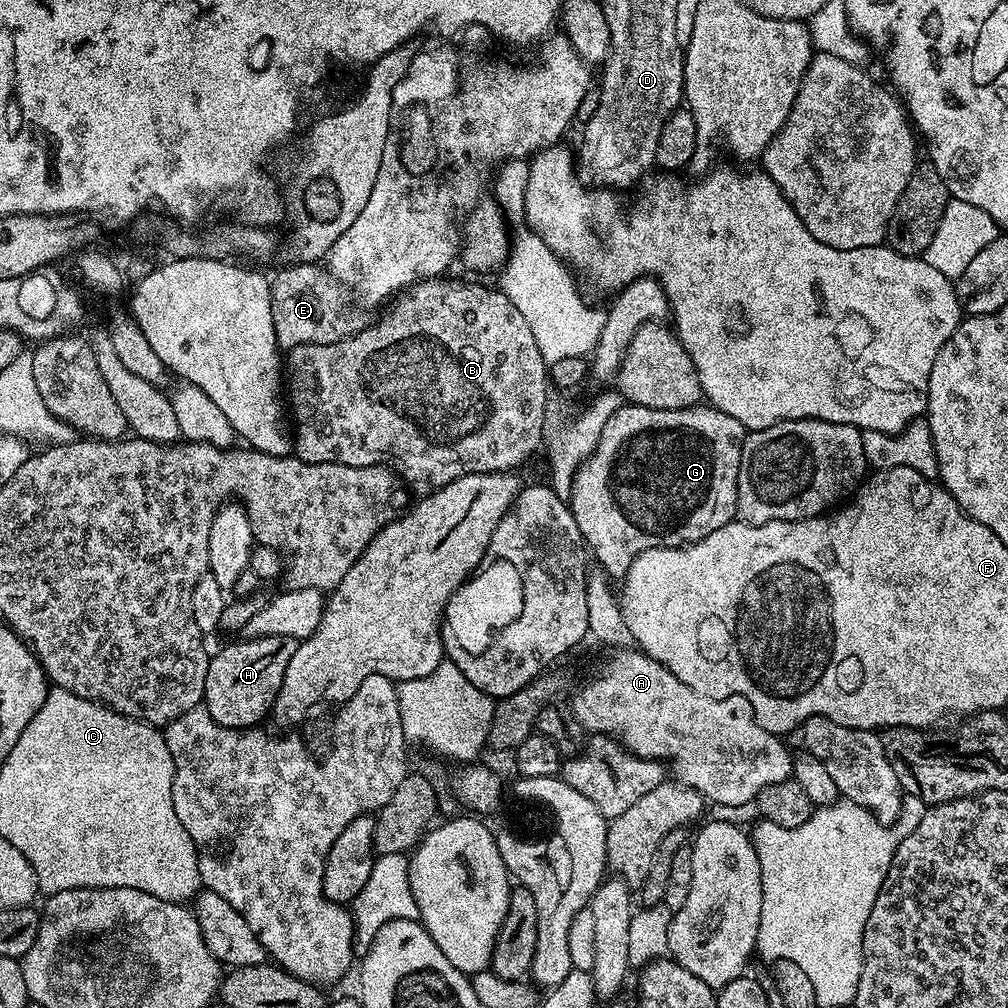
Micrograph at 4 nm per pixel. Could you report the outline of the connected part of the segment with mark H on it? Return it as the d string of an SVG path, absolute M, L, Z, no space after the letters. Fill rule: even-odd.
M272 640L242 642L240 645L228 644L217 656L215 653L211 657L202 701L203 708L208 711L210 718L214 718L214 722L218 722L218 726L241 730L257 727L260 719L271 713L272 703L282 686L282 678L295 648L295 643L289 640L280 643Z

